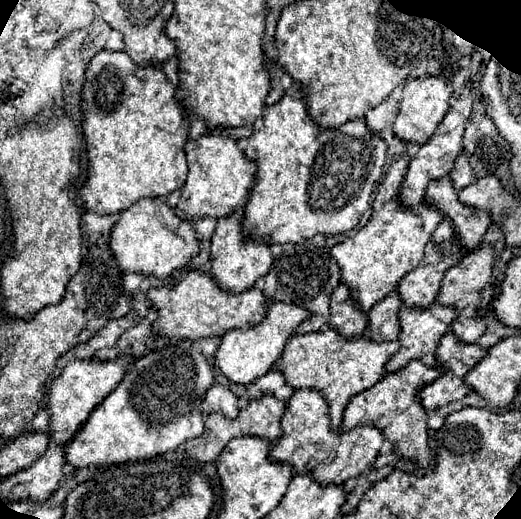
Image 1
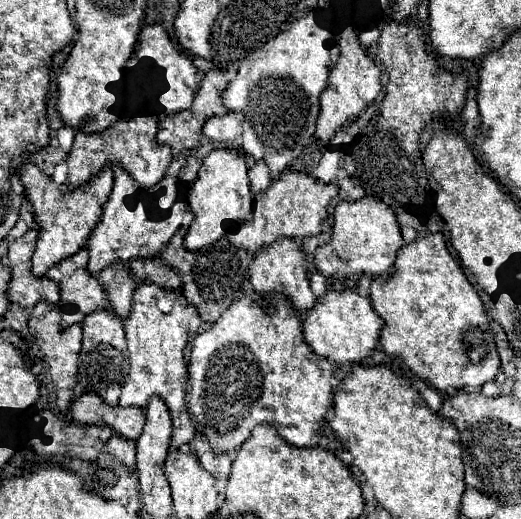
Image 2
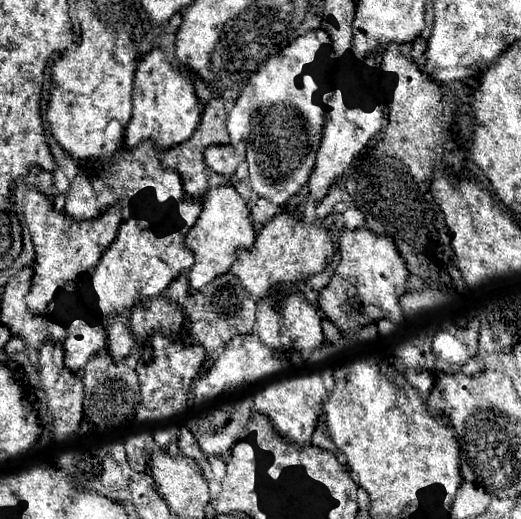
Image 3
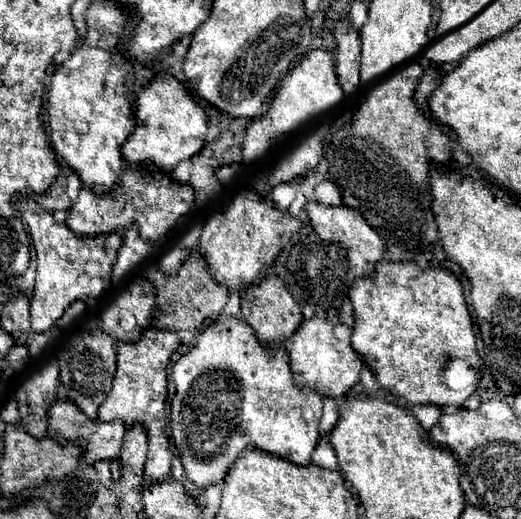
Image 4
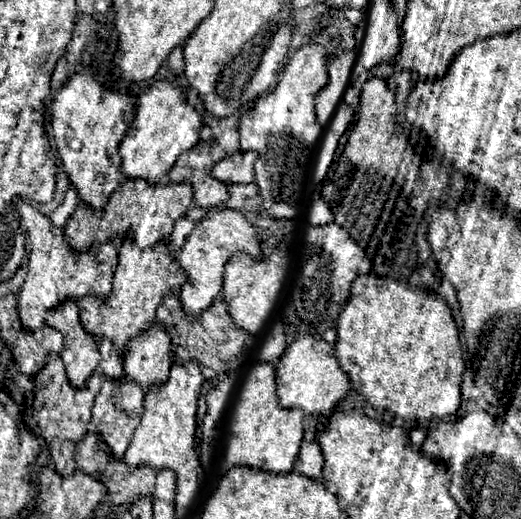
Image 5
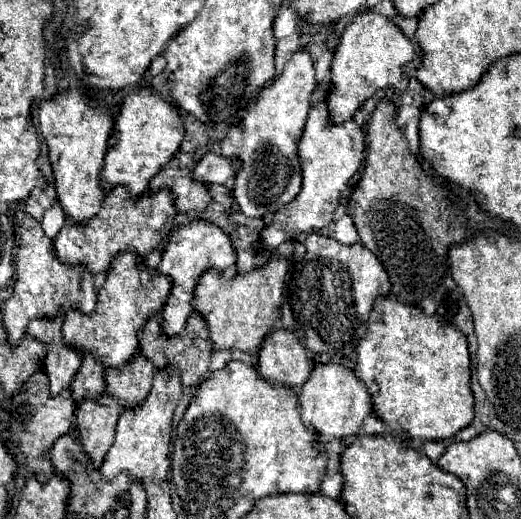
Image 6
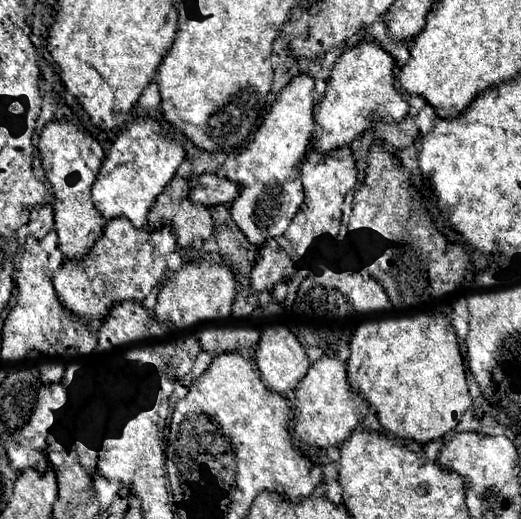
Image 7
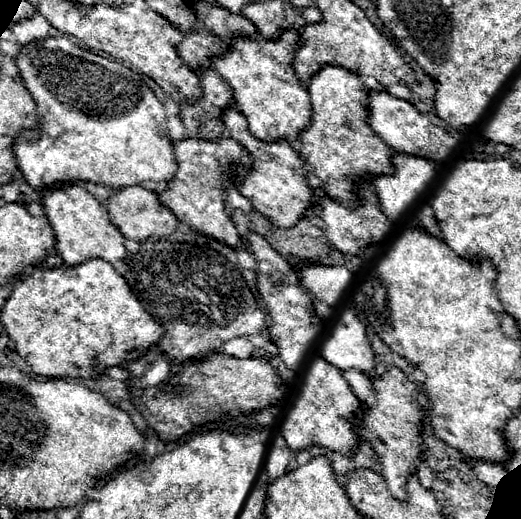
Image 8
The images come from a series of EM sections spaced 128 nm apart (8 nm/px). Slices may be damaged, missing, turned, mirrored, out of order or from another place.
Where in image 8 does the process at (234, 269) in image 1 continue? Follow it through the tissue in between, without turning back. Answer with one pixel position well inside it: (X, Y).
(135, 211)

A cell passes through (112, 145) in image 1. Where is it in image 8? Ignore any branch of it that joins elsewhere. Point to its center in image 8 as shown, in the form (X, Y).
(76, 322)

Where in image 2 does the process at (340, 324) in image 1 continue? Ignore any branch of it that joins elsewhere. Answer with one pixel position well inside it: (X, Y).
(155, 270)

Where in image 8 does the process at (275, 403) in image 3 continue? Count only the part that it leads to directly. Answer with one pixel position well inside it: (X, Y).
(101, 123)

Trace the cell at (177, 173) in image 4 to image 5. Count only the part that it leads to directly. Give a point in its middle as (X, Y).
(195, 167)

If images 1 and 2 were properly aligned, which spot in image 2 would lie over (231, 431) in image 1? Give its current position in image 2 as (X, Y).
(203, 95)

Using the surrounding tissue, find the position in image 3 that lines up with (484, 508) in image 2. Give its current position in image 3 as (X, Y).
(478, 490)

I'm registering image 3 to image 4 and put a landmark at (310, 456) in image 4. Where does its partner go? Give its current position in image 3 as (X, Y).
(311, 450)

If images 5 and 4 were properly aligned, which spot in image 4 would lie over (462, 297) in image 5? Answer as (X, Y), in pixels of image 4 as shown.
(472, 297)

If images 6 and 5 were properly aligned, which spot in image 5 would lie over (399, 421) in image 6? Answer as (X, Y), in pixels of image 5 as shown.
(381, 413)

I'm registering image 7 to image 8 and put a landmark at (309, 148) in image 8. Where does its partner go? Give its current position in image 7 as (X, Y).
(144, 308)

